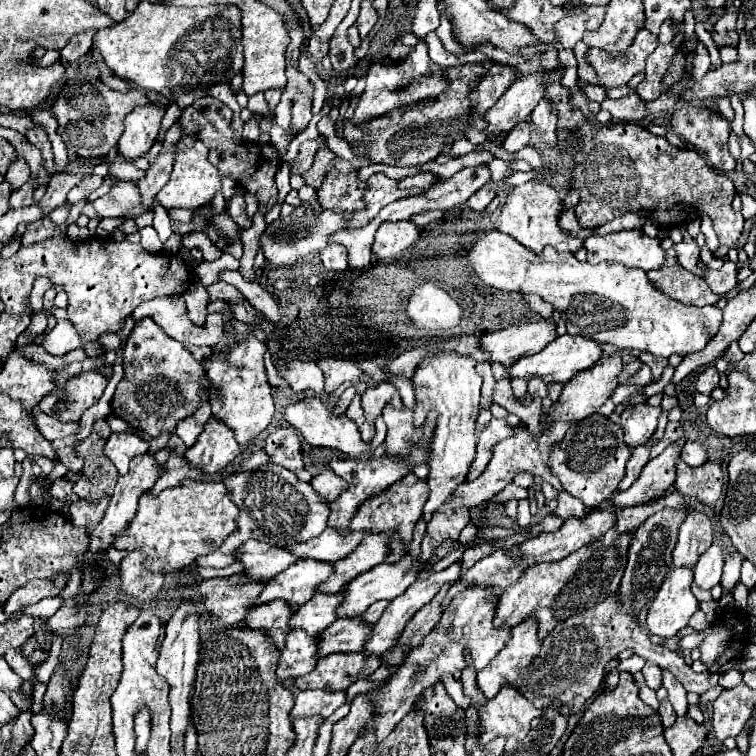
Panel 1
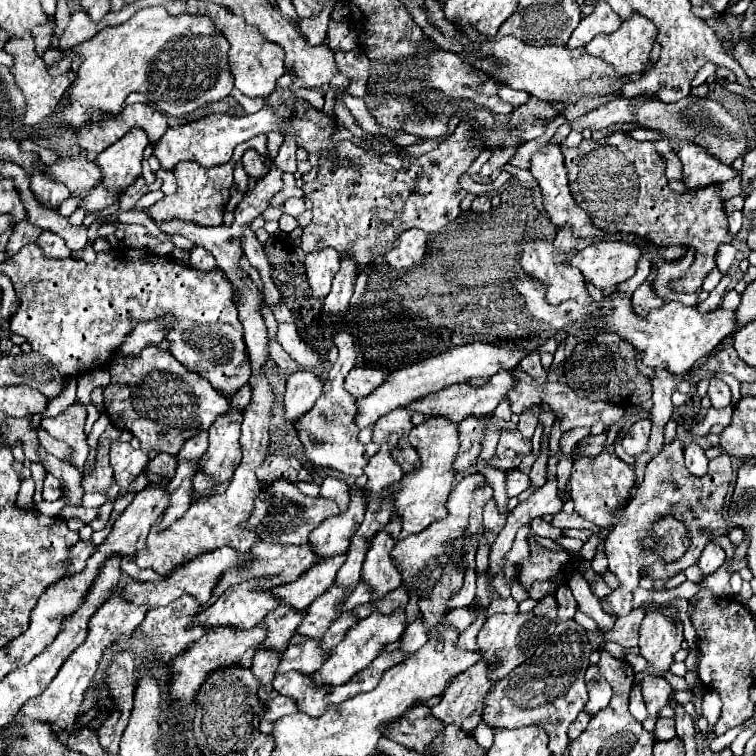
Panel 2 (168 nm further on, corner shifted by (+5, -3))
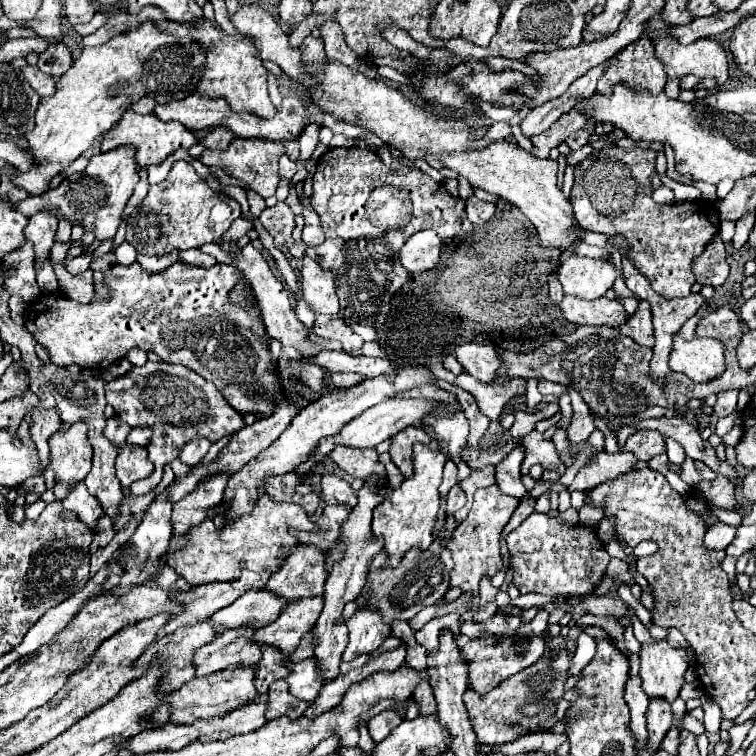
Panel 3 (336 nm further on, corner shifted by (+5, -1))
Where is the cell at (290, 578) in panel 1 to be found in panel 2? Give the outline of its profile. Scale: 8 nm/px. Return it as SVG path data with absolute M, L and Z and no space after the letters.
M240 583L238 587L230 587L214 605L198 613L190 627L250 629L262 621L262 615L268 615L278 605L280 603L268 591L258 591L254 583Z

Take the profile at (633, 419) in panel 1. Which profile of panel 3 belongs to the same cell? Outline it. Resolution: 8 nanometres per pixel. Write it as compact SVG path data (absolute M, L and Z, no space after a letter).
M640 429L634 435L628 437L622 451L636 455L640 461L650 461L654 455L660 455L666 449L664 439L660 433L654 433L650 429Z

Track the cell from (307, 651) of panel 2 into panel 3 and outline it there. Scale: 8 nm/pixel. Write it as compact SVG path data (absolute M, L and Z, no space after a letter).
M270 645L262 647L262 659L258 663L258 675L256 675L256 687L260 695L268 693L268 685L274 679L286 679L290 675L290 657L286 653L278 653L278 649L270 649Z

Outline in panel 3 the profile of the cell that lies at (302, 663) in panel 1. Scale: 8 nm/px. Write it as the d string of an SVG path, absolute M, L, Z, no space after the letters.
M238 665L234 669L226 669L208 677L194 677L192 681L184 683L178 691L170 693L172 715L170 721L176 725L188 725L198 719L212 719L224 717L234 709L242 709L258 699L258 689L254 685L256 665Z

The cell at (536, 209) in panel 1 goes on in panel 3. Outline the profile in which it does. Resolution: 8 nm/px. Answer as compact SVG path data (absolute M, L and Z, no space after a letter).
M564 297L558 303L564 319L576 325L612 325L620 327L626 321L626 311L618 299L598 297L594 301L584 301L580 297Z

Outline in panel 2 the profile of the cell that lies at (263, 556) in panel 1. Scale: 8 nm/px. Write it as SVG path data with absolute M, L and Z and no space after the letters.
M222 547L216 551L210 551L206 555L200 555L198 559L186 563L186 567L180 567L178 571L174 571L174 575L168 575L164 581L130 581L128 585L122 587L122 597L128 599L132 605L140 607L146 605L148 609L156 609L156 607L164 607L168 603L172 603L174 599L182 597L184 593L192 595L200 605L206 605L206 601L212 597L212 589L214 583L218 583L218 579L222 577L222 573L234 565L240 565L242 561L248 559L248 553L236 553L232 547Z

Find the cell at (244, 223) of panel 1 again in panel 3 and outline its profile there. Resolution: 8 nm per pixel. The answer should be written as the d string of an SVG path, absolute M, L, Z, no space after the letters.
M207 243L199 248L203 253L213 256L218 263L230 264L242 269L244 277L250 281L252 289L254 289L254 297L256 297L256 303L260 307L260 313L262 313L262 319L264 319L264 325L266 325L266 335L272 337L272 339L278 339L282 345L292 345L296 347L304 357L312 357L316 355L318 351L322 351L322 347L310 343L306 339L306 327L298 321L292 305L290 305L290 299L288 299L288 291L284 289L282 281L272 273L270 269L270 263L268 259L258 251L254 249L250 243L242 247L242 255L238 257L230 257L224 253L216 243Z

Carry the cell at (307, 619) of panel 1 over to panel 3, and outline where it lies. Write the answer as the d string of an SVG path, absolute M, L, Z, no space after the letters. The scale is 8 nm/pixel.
M256 627L228 629L228 633L222 633L222 637L216 637L212 643L200 647L194 653L196 677L206 677L240 663L256 665L262 657L262 645L258 645L258 641L250 641L254 629Z

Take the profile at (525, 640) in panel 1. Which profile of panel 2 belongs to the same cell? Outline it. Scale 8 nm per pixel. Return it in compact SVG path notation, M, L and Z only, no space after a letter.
M478 661L446 685L440 703L430 707L432 717L442 721L442 725L456 723L464 733L470 733L482 719L482 699L492 685L494 683L486 679L486 663Z

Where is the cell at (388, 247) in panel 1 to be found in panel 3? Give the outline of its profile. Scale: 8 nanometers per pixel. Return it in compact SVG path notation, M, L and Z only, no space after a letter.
M432 229L418 231L402 245L400 263L408 273L428 271L438 263L442 245L444 241Z

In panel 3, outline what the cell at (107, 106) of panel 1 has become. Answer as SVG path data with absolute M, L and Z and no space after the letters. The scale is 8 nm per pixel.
M128 109L120 123L110 129L104 139L102 139L102 145L100 149L102 151L110 151L114 147L120 147L120 145L134 145L138 149L138 155L136 155L136 163L140 167L148 167L148 165L158 165L162 163L172 151L184 147L192 147L196 145L198 139L194 133L190 133L184 125L178 125L178 123L164 123L164 121L158 121L158 117L154 117L154 113L146 113L146 115L140 115L140 113L134 113L132 109Z

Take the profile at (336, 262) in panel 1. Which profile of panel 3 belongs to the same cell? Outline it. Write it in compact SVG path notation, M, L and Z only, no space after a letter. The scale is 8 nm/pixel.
M302 259L302 289L304 299L316 313L336 315L340 311L336 297L336 277L328 269L322 269L314 259Z

